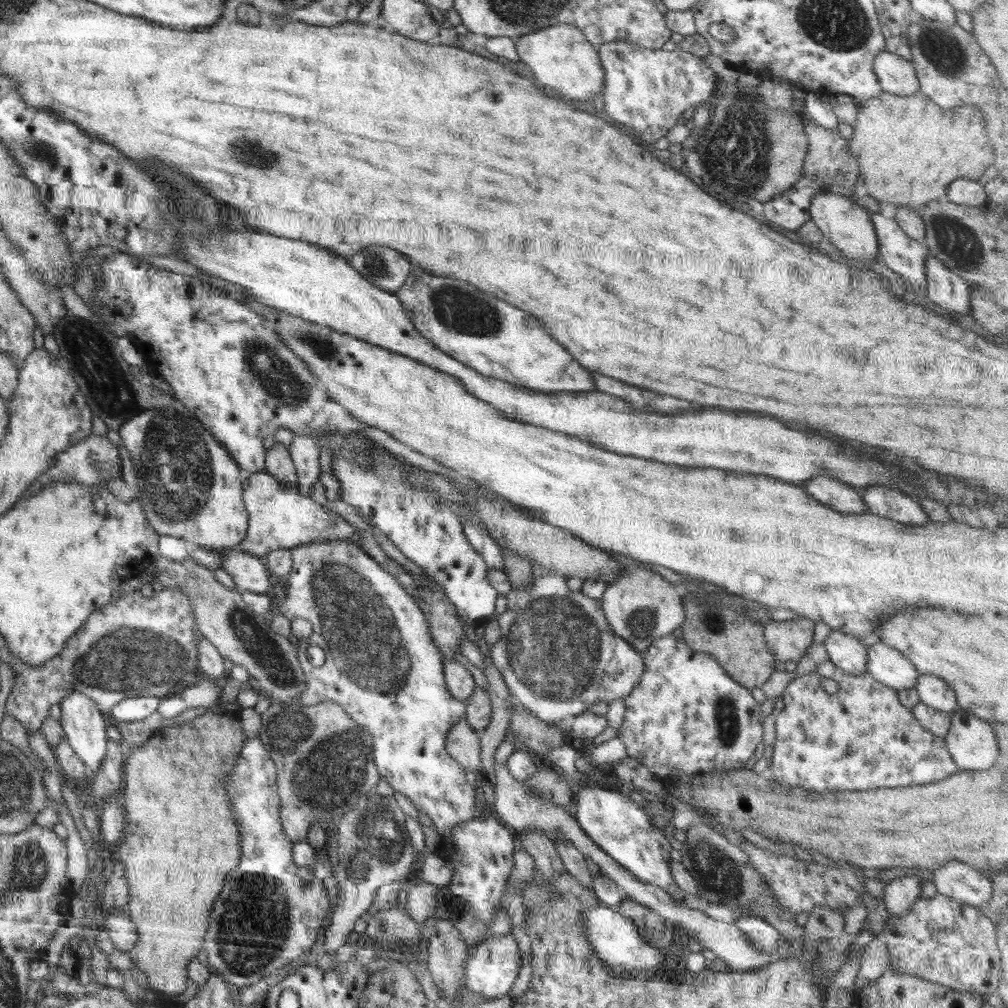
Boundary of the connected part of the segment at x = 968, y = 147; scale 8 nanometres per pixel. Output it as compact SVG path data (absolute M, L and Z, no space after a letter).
M918 91L906 96L883 92L858 107L854 132L848 140L849 149L858 161L869 195L881 204L892 203L918 211L927 202L944 198L947 186L953 180L960 177L984 180L984 170L994 162L992 146L984 134L982 112L972 104L962 104L946 112Z

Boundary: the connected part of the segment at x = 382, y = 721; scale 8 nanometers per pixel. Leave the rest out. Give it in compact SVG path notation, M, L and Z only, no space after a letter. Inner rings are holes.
M346 539L335 541L312 541L305 545L295 546L289 549L291 552L292 567L289 576L285 579L286 598L280 606L280 612L286 618L293 621L296 618L303 618L309 620L312 624L312 635L308 640L295 641L297 647L297 659L299 660L304 678L306 679L305 689L298 698L298 702L302 705L312 706L324 701L332 701L344 708L344 712L352 717L359 726L366 727L373 736L373 759L377 766L379 775L382 780L386 780L390 786L395 790L397 797L408 802L412 802L414 807L419 811L426 813L426 816L433 822L433 826L442 834L451 834L452 829L462 822L468 822L474 817L478 816L474 804L475 790L473 786L468 783L465 777L464 767L454 760L446 750L445 740L446 733L449 728L456 724L460 719L464 719L466 714L466 702L454 698L446 688L446 681L444 678L444 667L442 652L436 646L435 640L431 635L431 628L427 616L421 611L419 604L414 600L399 584L392 575L370 558L358 545L351 543ZM310 646L319 646L324 650L326 656L322 666L313 666L308 661L306 650Z

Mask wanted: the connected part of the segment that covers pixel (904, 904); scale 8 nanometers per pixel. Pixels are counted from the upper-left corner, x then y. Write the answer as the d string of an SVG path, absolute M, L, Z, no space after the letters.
M916 875L898 877L890 880L879 896L892 919L908 913L911 906L920 898L920 885L925 879Z

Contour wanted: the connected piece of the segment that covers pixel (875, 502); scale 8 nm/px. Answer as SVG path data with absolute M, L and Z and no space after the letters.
M886 485L863 488L864 502L870 513L909 525L929 523L925 510L911 496Z

